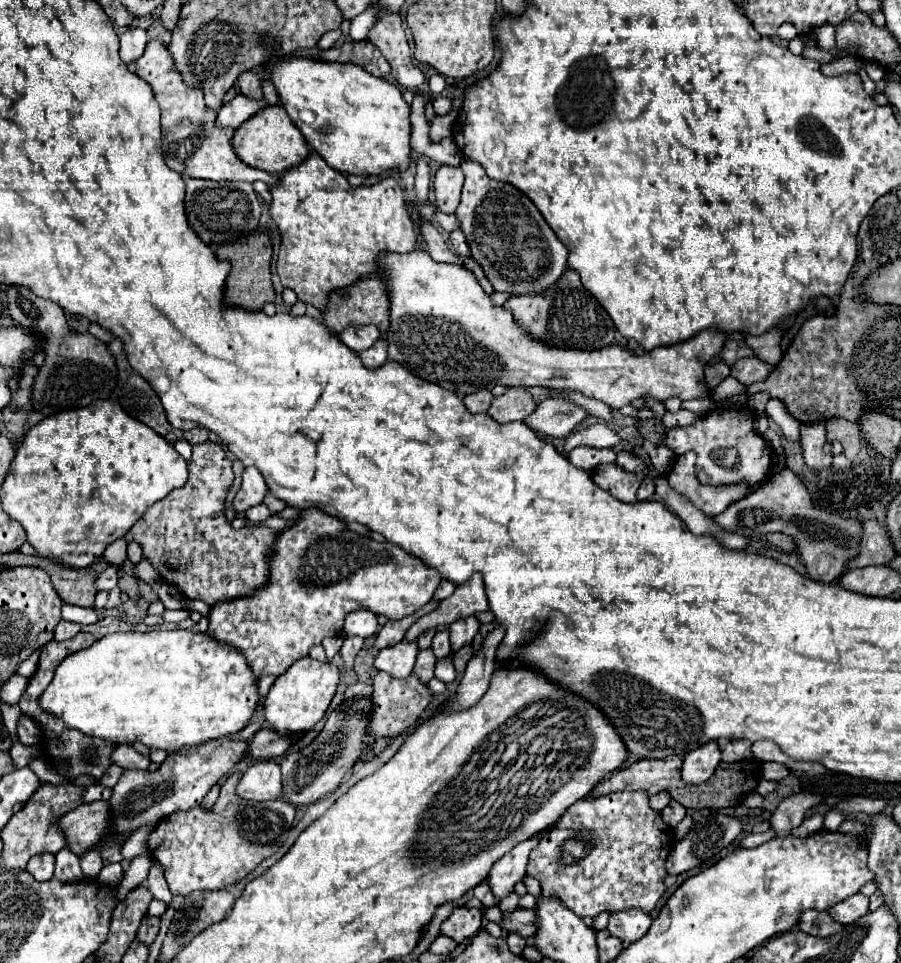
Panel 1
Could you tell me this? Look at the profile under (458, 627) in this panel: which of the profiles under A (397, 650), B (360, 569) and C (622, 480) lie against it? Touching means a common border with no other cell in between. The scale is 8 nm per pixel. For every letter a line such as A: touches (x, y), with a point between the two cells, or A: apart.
A: apart
B: apart
C: apart

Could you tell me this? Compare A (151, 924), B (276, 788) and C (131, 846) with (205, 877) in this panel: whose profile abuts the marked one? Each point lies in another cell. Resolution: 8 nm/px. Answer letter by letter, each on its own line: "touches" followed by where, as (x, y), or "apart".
A: apart
B: touches (250, 799)
C: touches (147, 840)

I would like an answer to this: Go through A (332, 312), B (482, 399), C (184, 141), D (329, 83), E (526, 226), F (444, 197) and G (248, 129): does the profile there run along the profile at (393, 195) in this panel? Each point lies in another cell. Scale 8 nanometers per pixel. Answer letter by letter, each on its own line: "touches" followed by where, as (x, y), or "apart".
A: touches (343, 288)
B: apart
C: touches (275, 182)
D: touches (326, 162)
E: apart
F: apart
G: touches (295, 164)

